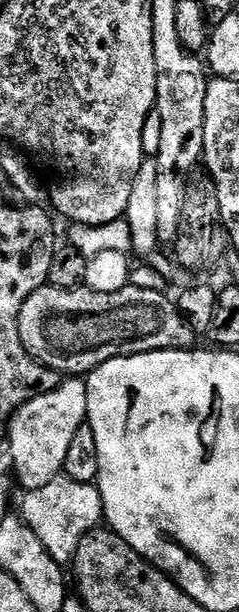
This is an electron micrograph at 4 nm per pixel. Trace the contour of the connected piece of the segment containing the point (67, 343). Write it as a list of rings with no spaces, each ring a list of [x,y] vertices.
[[[47,283],[29,297],[20,311],[20,343],[24,343],[24,351],[28,351],[32,359],[60,375],[88,375],[96,367],[108,363],[108,359],[117,357],[131,357],[165,349],[195,348],[196,334],[192,327],[188,327],[188,323],[184,323],[184,315],[180,315],[177,304],[168,298],[166,293],[144,290],[132,284],[120,291],[105,293],[85,287],[57,289]]]

